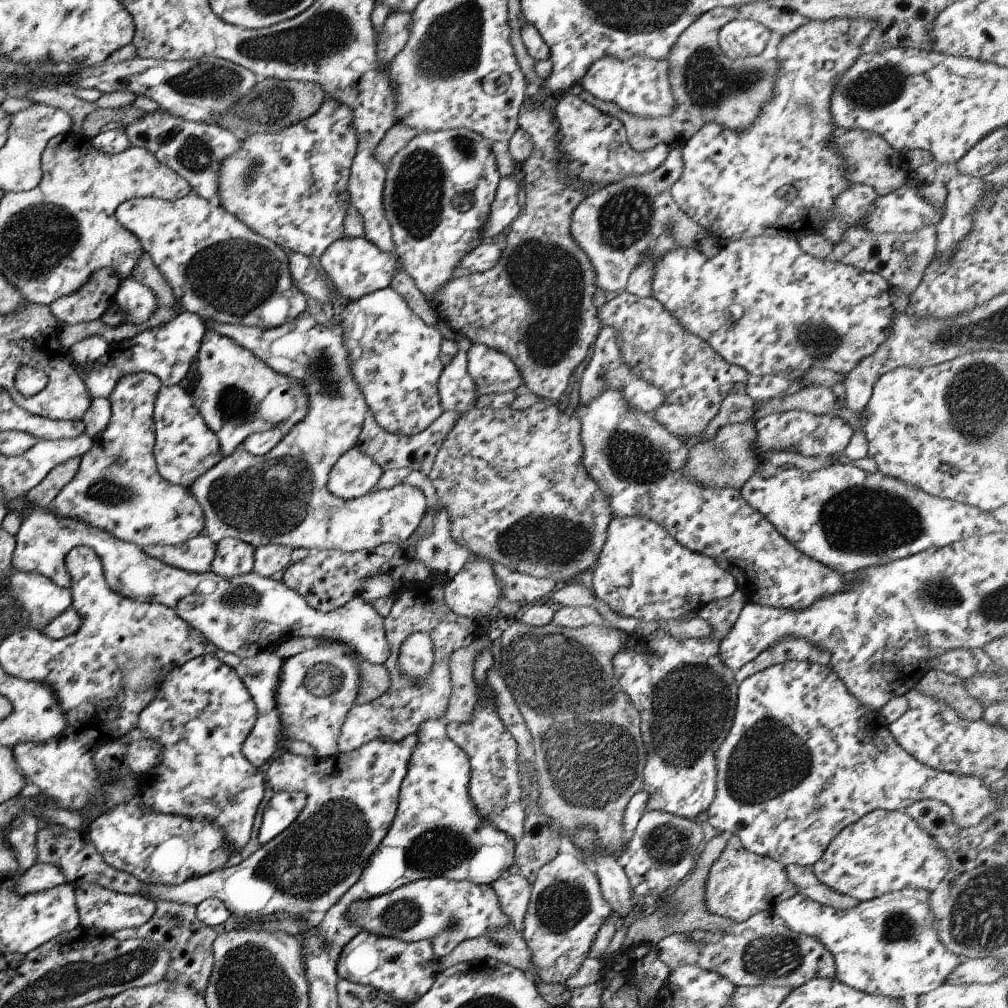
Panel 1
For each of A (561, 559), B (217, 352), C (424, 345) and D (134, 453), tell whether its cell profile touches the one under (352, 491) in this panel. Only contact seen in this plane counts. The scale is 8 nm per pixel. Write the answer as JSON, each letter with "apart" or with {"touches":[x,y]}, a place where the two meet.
{"A":{"touches":[368,457]},"B":"apart","C":"apart","D":"apart"}

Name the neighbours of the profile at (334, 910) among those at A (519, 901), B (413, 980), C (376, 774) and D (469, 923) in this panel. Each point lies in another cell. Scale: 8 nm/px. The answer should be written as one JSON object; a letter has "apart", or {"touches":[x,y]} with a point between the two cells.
{"A":{"touches":[498,877]},"B":{"touches":[346,943]},"C":{"touches":[386,829]},"D":{"touches":[403,884]}}

